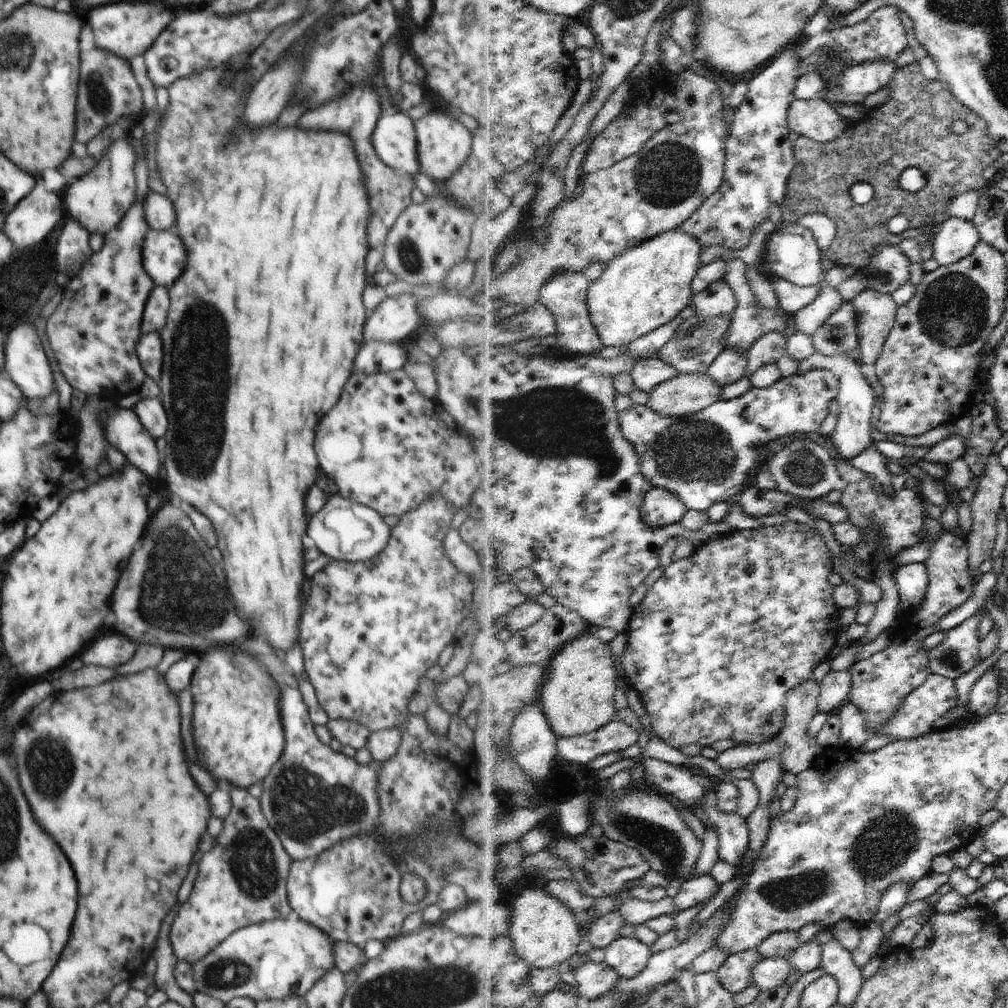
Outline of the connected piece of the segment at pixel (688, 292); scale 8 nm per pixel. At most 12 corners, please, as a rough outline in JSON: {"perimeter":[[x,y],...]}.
{"perimeter":[[672,230],[592,283],[605,346],[624,348],[693,305],[702,243]]}

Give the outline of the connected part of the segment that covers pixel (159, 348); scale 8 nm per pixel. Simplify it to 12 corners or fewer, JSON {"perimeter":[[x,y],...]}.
{"perimeter":[[141,333],[136,345],[144,375],[159,381],[162,339]]}

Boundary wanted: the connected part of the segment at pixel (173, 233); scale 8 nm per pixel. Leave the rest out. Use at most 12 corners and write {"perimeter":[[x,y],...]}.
{"perimeter":[[150,229],[142,266],[156,285],[171,287],[186,270],[176,229]]}

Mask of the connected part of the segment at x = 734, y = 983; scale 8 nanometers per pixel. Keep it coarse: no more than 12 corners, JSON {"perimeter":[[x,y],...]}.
{"perimeter":[[757,948],[730,955],[718,969],[724,986],[736,994],[754,982],[766,958]]}

